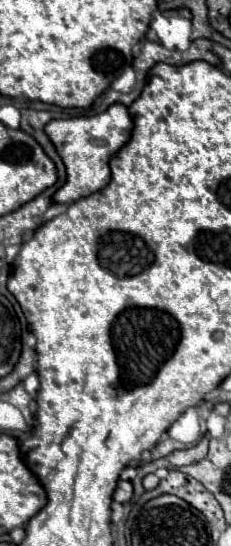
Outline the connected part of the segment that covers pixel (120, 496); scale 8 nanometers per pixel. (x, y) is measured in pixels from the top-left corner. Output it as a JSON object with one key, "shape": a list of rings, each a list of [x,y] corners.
{"shape":[[[119,481],[119,483],[117,483],[117,489],[113,491],[113,499],[115,499],[117,503],[127,503],[127,501],[131,499],[131,495],[133,495],[131,483],[129,483],[129,481]]]}

